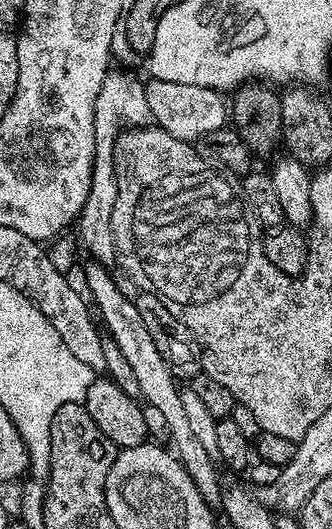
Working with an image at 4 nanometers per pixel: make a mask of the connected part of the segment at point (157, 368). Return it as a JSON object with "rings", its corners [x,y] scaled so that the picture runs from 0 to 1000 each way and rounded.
{"rings":[[[271,503],[283,505],[271,505],[259,512],[259,535],[274,558],[268,558],[268,563],[292,590],[298,584],[307,592],[310,605],[304,603],[304,609],[313,618],[313,609],[319,609],[322,620],[316,618],[316,624],[325,633],[325,624],[331,624],[331,633],[343,639],[343,648],[355,654],[370,682],[392,692],[392,701],[404,707],[407,720],[416,722],[419,741],[413,739],[413,745],[443,764],[452,760],[488,783],[488,792],[500,798],[500,807],[512,813],[527,841],[536,843],[536,853],[530,851],[533,866],[554,888],[578,902],[578,909],[608,936],[608,943],[630,955],[666,953],[675,913],[672,907],[657,907],[657,894],[645,887],[648,862],[627,849],[614,849],[614,841],[590,826],[590,819],[578,819],[566,786],[554,781],[554,758],[548,756],[539,718],[494,682],[482,660],[470,660],[470,645],[458,645],[458,629],[446,629],[446,614],[434,614],[434,599],[422,599],[413,571],[401,563],[389,565],[355,544],[352,531],[319,514],[328,510],[316,503]]]}

